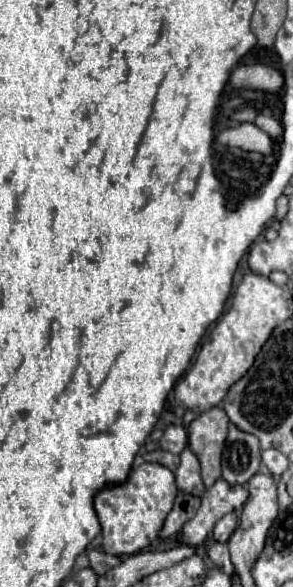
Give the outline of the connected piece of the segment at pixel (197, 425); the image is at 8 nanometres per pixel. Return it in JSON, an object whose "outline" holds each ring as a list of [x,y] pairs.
{"outline":[[[221,407],[201,413],[189,425],[189,449],[201,463],[201,477],[209,489],[221,477],[221,451],[227,437],[229,417]]]}

